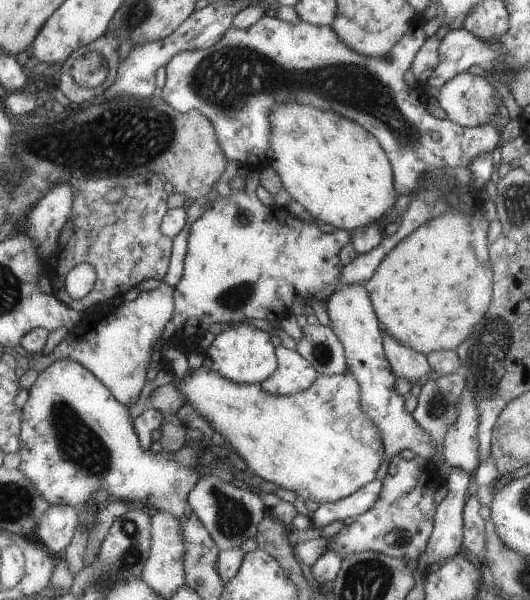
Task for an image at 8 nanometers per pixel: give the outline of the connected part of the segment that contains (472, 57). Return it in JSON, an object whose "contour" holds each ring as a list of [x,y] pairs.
{"contour":[[[463,27],[449,30],[440,41],[439,64],[426,86],[441,88],[457,74],[468,71],[475,64],[494,61],[503,52],[500,42],[483,42]]]}

